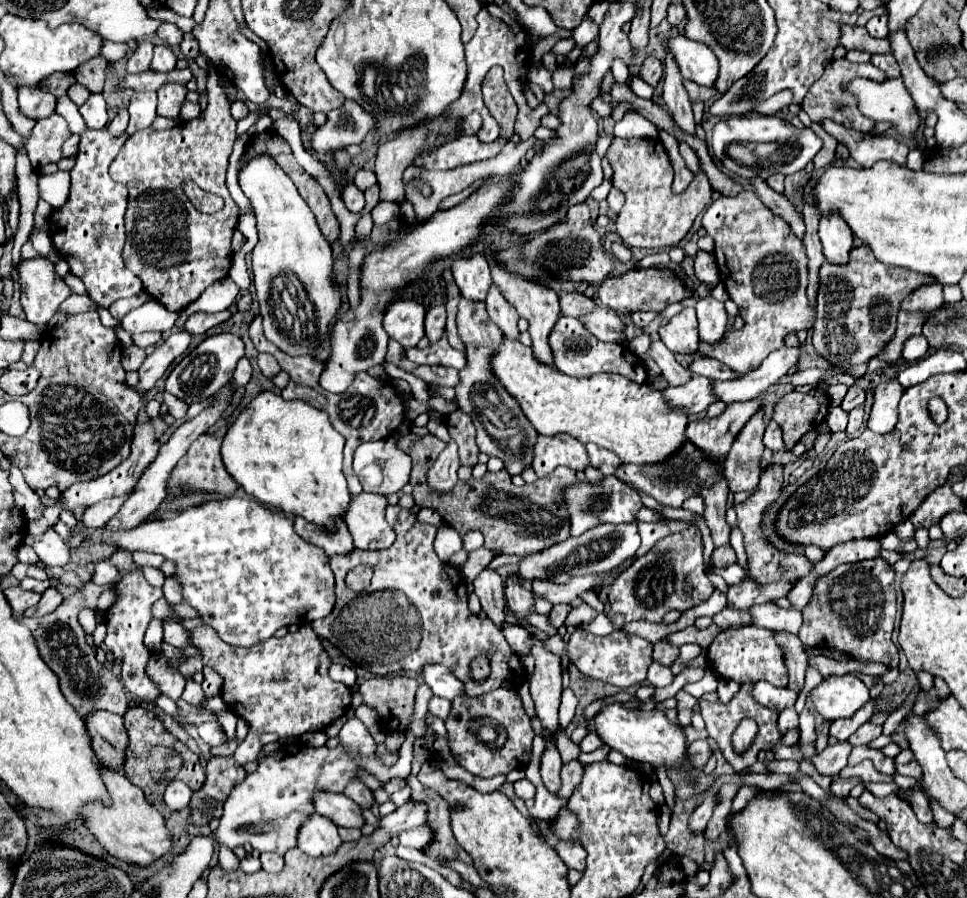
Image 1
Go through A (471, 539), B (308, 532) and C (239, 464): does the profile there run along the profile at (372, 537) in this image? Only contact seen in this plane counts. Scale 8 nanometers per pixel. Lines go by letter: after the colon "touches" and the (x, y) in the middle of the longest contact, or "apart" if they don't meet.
A: apart
B: touches (350, 533)
C: touches (347, 507)

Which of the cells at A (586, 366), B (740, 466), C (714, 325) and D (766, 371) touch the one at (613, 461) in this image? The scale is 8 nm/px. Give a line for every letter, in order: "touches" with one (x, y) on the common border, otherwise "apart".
A: apart
B: apart
C: apart
D: apart

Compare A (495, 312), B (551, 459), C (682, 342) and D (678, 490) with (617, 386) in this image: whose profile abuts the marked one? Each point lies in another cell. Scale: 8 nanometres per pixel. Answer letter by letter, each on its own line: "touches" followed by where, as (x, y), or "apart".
A: touches (510, 339)
B: touches (564, 433)
C: apart
D: touches (655, 463)

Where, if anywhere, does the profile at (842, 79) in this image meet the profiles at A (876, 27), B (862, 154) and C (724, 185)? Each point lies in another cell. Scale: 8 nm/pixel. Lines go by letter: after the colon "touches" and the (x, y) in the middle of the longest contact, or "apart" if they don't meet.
A: apart
B: touches (848, 127)
C: apart

